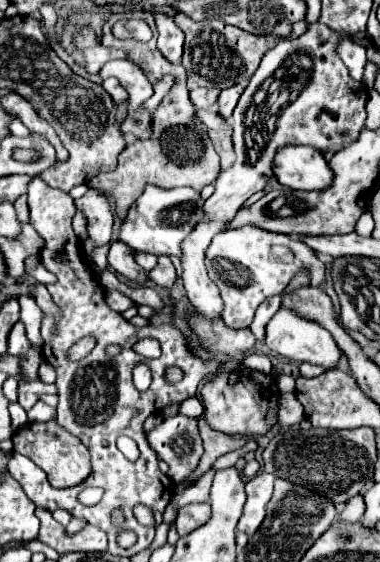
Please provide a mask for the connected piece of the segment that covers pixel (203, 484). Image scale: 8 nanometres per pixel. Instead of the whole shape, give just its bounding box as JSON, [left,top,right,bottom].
[164,471,214,523]

